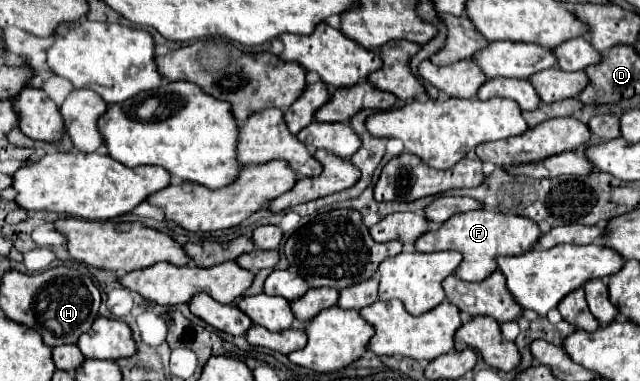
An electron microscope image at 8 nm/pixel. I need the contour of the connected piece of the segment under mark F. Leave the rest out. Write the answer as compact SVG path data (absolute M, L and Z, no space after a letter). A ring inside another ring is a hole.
M478 209L470 213L458 213L448 219L438 231L430 231L416 241L416 249L422 253L454 249L464 255L462 265L456 269L456 275L464 281L482 281L498 269L496 257L512 257L532 251L542 235L540 227L526 217L514 217L504 213L494 213L490 209Z

